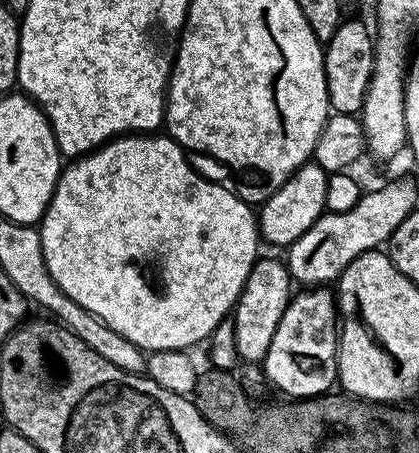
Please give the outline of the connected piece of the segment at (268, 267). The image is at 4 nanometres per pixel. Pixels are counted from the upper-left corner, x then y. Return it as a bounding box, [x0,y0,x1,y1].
[233,256,293,362]

